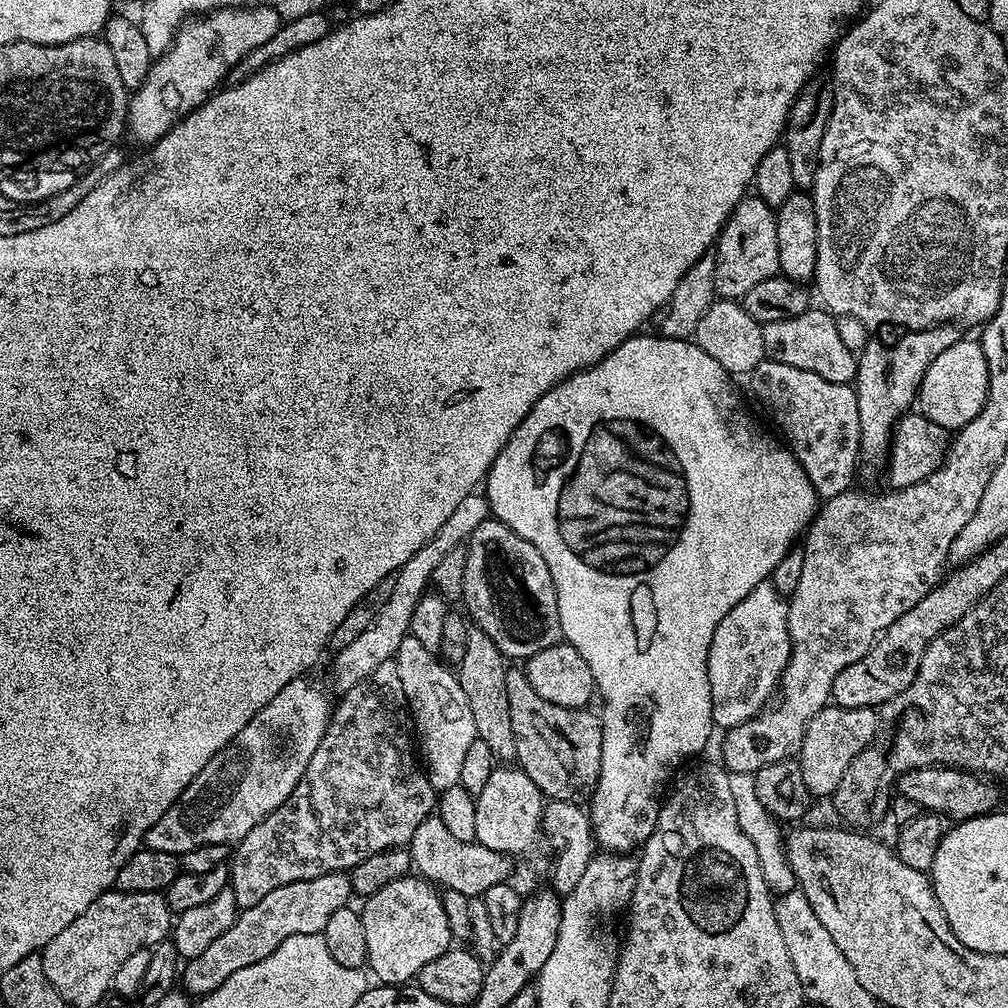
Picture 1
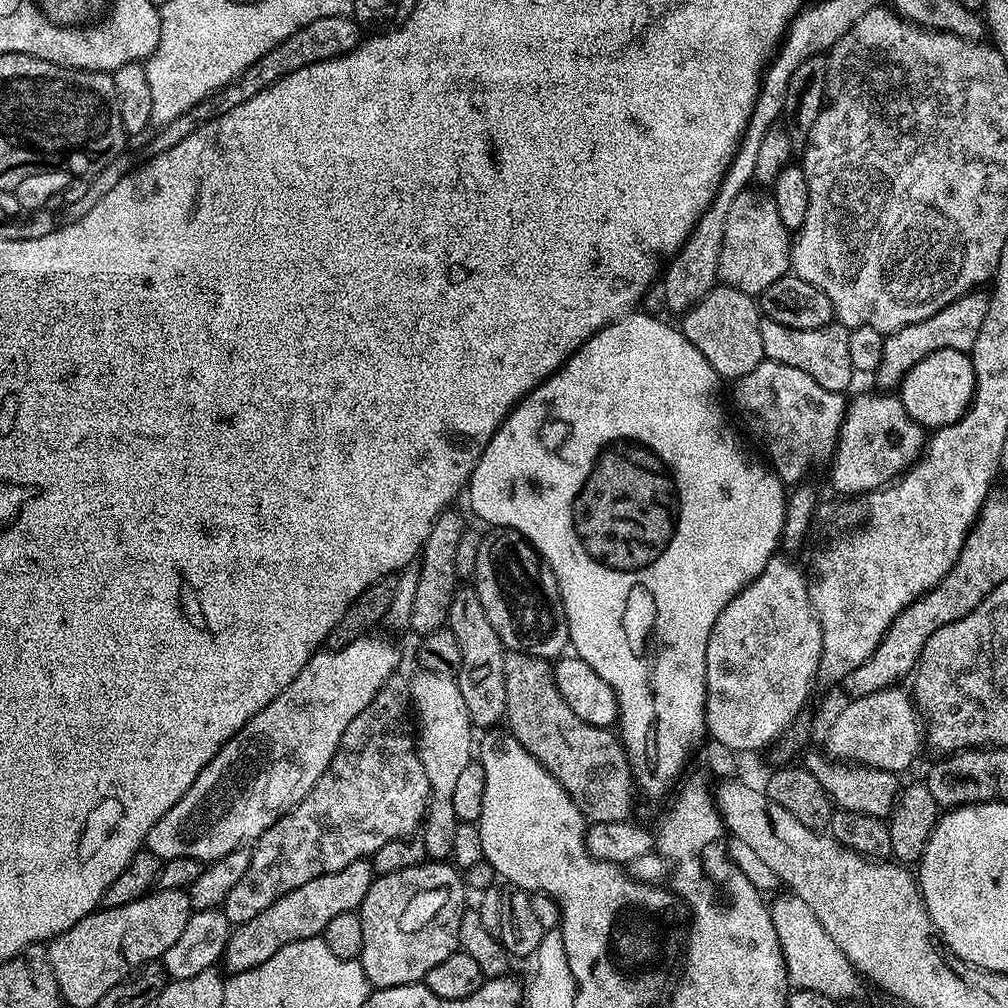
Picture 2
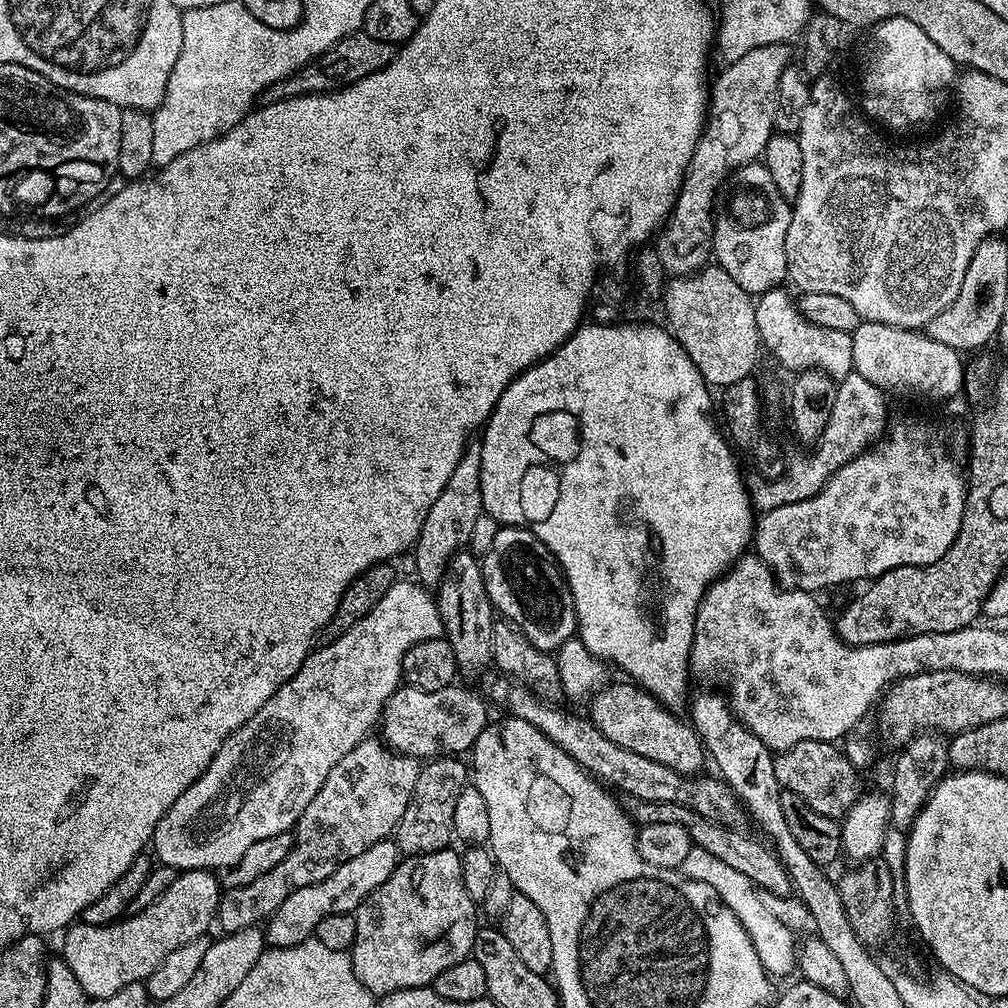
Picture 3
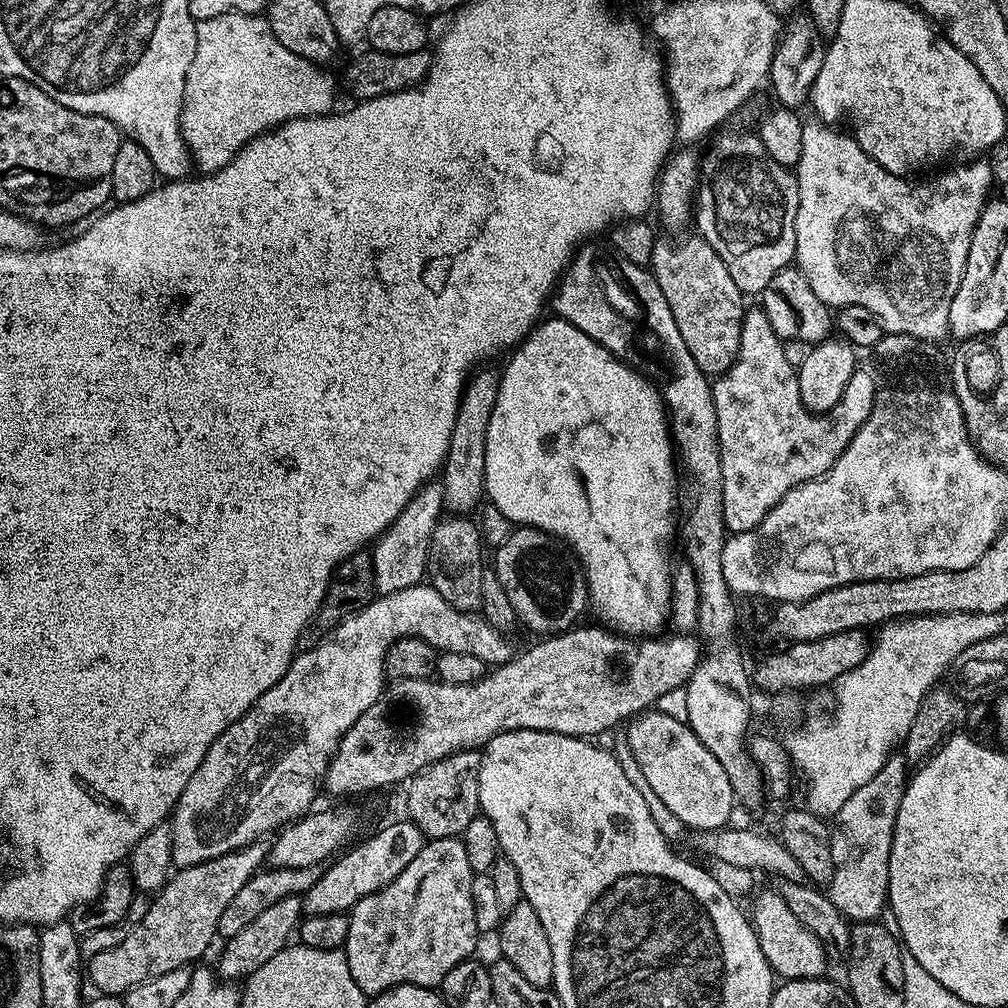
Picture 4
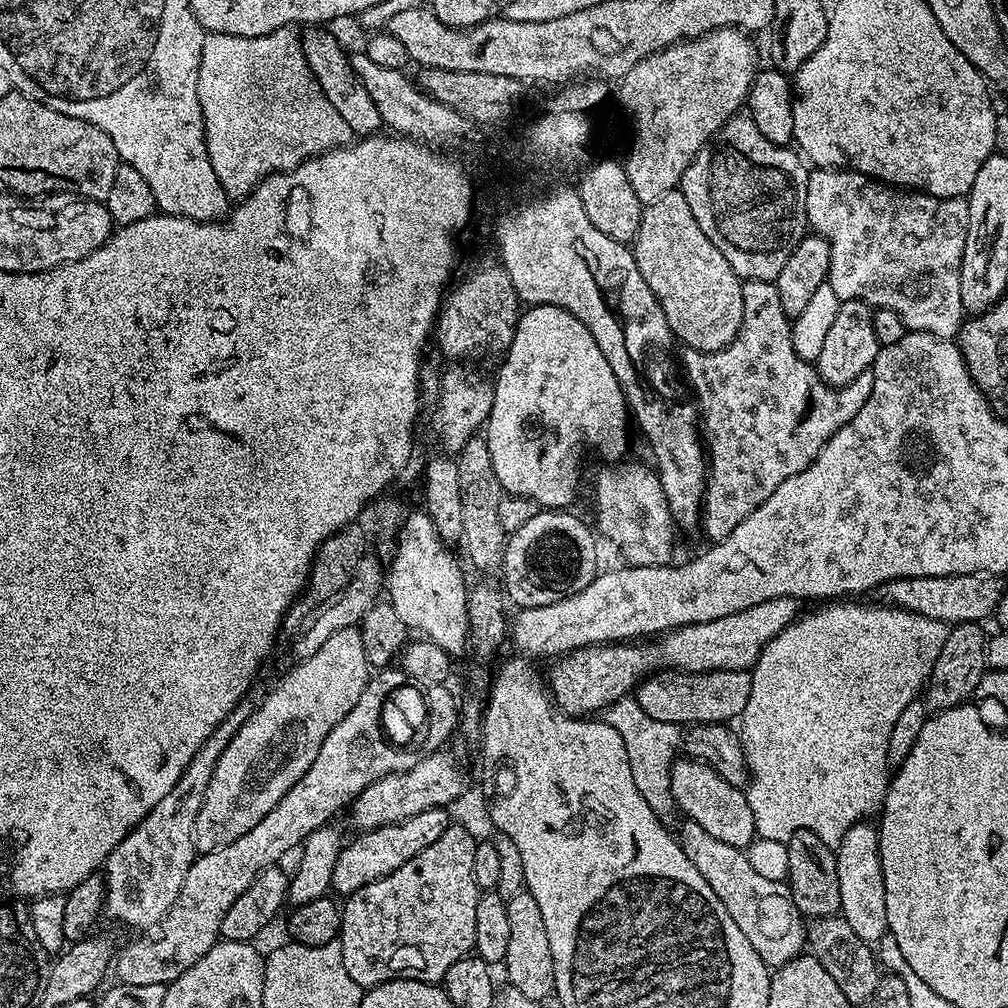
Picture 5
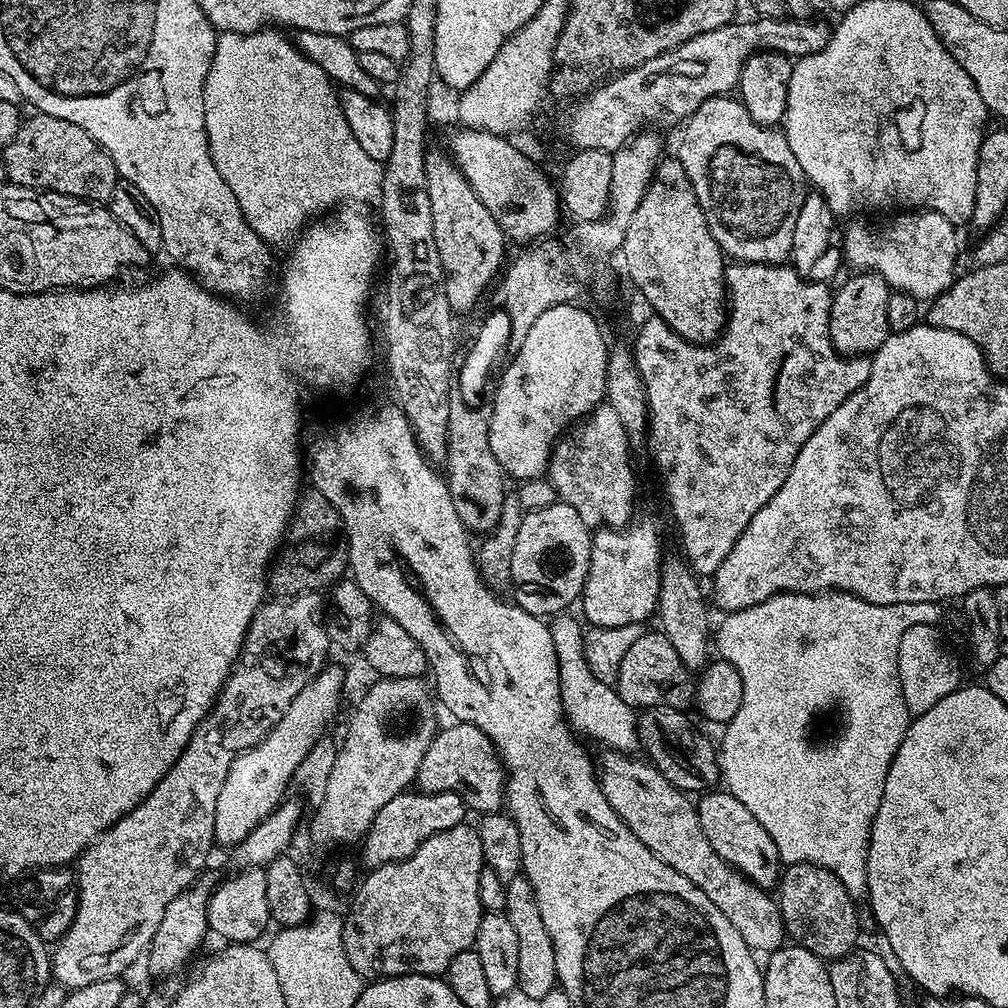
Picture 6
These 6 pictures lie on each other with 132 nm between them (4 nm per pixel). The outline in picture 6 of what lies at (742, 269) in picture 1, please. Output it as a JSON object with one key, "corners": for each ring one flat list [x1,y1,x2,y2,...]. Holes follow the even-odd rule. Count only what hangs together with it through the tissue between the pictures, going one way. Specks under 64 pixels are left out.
{"corners":[[728,94,702,102,681,128,684,129,680,132,678,159,686,170,686,178,690,178,690,186,694,186,698,206,702,206,710,234,714,234,721,252,733,261,746,264,785,263,792,255,794,226,798,222,798,210,802,210,806,181,783,131,754,122,746,106]]}

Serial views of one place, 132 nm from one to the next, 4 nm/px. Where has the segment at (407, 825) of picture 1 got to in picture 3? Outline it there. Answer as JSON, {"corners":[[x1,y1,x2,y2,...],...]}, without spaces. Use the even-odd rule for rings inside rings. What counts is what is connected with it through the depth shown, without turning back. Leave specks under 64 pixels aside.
{"corners":[[366,738,358,742,358,746,354,746,354,750,350,750,350,754,346,754,346,758,342,758,342,762,334,766,334,770,330,770,326,782,322,782,322,790,314,794,310,806,306,806,306,810,302,810,298,818,290,854,286,854,286,858,282,858,282,862,278,862,274,870,262,874,262,878,254,878,254,882,241,888,229,888,221,895,215,919,218,928,220,924,221,933,241,932,263,925,268,917,278,910,278,906,282,906,282,902,286,902,286,898,294,894,294,890,302,886,314,886,314,882,330,878,330,874,334,874,334,870,338,870,342,862,358,858,358,854,370,850,374,842,389,839,395,833,398,822,402,814,406,814,406,806,414,794,414,782,418,782,422,764,415,756,403,756,400,752,393,752,383,739,372,739]]}

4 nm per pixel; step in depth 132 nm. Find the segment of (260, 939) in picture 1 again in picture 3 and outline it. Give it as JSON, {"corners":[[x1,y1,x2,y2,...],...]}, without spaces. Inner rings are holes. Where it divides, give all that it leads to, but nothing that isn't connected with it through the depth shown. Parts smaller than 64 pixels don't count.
{"corners":[[389,838,374,842,370,850,358,854,358,858,350,858,350,862,342,862,330,878,322,878,322,882,314,882,314,886,302,886,278,906,274,915,266,921,266,940,271,947,289,948,298,946,313,939,316,935,318,922,322,918,330,918,330,914,355,913,356,907,368,897,371,892,378,890,390,874,394,874,397,864,402,859,400,847,395,839]]}

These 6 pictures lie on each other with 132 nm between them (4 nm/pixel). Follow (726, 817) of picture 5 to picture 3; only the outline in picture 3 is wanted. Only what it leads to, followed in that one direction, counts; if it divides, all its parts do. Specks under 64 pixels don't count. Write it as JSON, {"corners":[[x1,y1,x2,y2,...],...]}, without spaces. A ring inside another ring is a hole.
{"corners":[[609,683,591,697,592,725,602,730,602,734,606,734,610,742,620,748,634,750,634,754,642,754,642,758,650,758,662,766,670,766,676,772,699,773,703,769,700,767,703,766,704,760,706,764,706,749,691,723,687,719,679,720,675,711,665,708,639,684,624,683,628,684]]}

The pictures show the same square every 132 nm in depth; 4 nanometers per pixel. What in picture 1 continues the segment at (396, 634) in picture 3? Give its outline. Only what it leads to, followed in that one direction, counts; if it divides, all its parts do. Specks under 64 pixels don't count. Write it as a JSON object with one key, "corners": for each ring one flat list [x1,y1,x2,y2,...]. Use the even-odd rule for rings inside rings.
{"corners":[[308,678,290,682,285,688,278,690,278,694,274,694,274,698,270,698,270,702,266,702,266,706,262,706,262,710,258,710,254,718,250,718,250,722,242,726,242,730,238,730,231,744,227,744,217,756,206,762,202,774,198,774,198,778,194,778,194,782,190,782,190,786,182,790,170,810,166,810,166,814,162,814,162,818,158,818,154,826,150,826,143,843,154,850,183,854,203,844,231,845,239,842,255,824,262,822,262,818,288,801,314,750,318,750,318,742,322,742,329,719,330,700,328,704,322,689,315,688]]}

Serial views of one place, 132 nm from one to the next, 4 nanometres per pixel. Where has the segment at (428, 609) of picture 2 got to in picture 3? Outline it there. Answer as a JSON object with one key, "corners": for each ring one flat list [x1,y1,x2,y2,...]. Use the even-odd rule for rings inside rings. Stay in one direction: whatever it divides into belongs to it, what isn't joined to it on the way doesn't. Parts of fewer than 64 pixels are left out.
{"corners":[[469,443,464,449,458,466,454,466,454,474,450,474,450,482,446,482,446,490,438,494,438,502,430,506,430,514,426,514,426,522,422,522,422,530,414,545,416,552,415,579,425,588,432,590,446,574,446,566,453,556,467,545,470,533,474,530,474,522,485,515,482,502,482,454,479,443]]}

